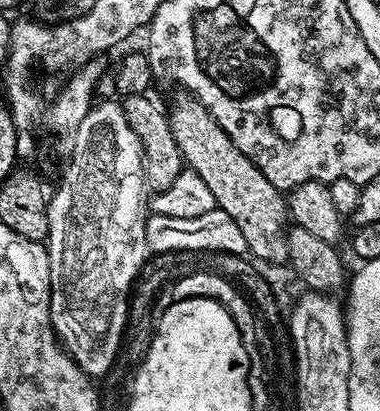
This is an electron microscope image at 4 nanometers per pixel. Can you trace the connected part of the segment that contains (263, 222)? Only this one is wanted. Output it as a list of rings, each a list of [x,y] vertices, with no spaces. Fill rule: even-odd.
[[[177,90],[177,95],[172,99],[172,108],[167,108],[166,114],[170,133],[174,133],[174,141],[178,141],[180,155],[185,161],[187,170],[198,173],[202,177],[203,183],[210,188],[210,193],[214,193],[214,201],[217,208],[226,213],[226,217],[234,220],[234,225],[238,225],[242,237],[246,237],[248,251],[264,263],[288,263],[288,232],[286,228],[290,223],[288,204],[285,196],[230,141],[230,137],[214,121],[214,117],[198,101],[196,96],[183,90]]]

